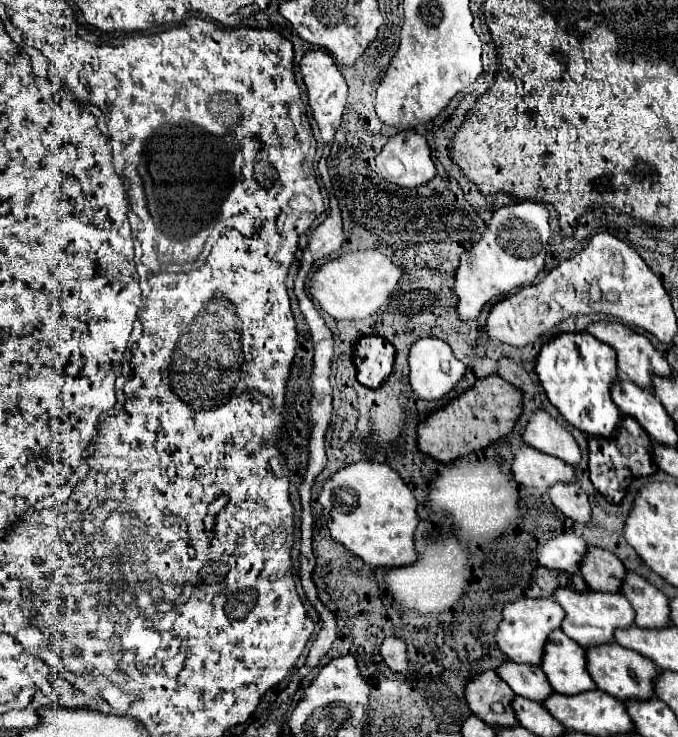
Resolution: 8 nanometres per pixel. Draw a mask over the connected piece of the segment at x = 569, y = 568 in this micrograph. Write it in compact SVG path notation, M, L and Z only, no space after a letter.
M561 534L537 546L537 560L541 566L561 570L561 572L579 572L579 560L585 554L587 542L575 534Z

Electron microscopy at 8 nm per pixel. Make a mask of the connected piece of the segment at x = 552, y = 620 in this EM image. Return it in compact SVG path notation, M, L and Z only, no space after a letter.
M517 598L513 602L505 602L503 620L497 626L495 642L509 660L539 666L547 636L551 630L559 628L563 616L563 608L553 598Z

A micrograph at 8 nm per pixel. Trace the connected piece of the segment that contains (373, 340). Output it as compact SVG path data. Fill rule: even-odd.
M361 336L353 346L357 380L367 388L379 388L393 370L395 348L379 336Z

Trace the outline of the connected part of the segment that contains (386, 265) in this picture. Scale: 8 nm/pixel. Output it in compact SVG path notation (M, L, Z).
M357 250L333 258L325 262L317 272L313 272L309 292L331 318L363 320L373 316L381 308L381 304L387 302L401 276L403 276L401 268L397 268L379 250Z

